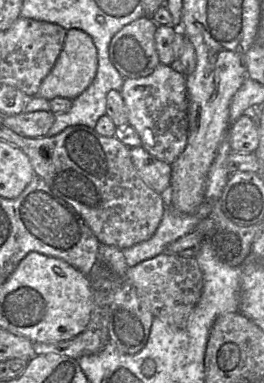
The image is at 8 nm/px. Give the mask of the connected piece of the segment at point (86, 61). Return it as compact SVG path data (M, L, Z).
M69 29L63 50L35 96L52 100L56 97L75 99L93 82L98 69L98 51L93 38L81 29Z

